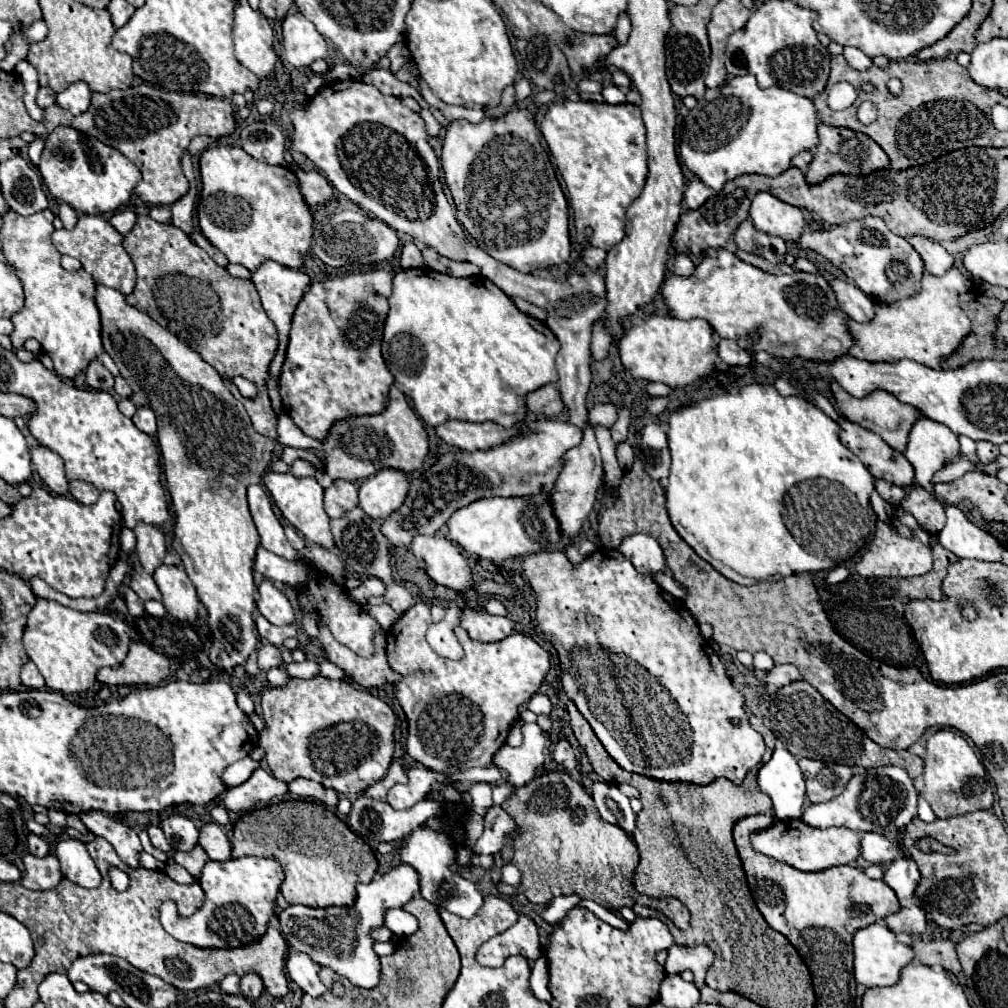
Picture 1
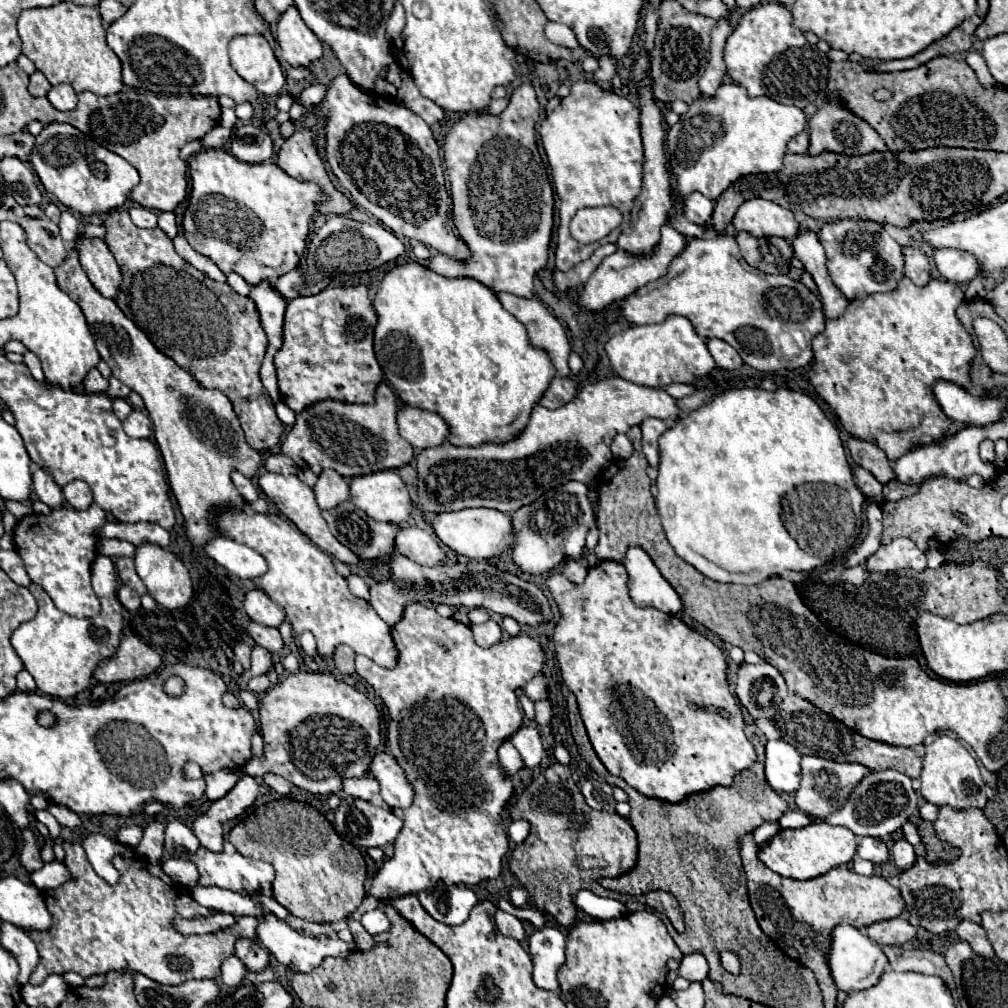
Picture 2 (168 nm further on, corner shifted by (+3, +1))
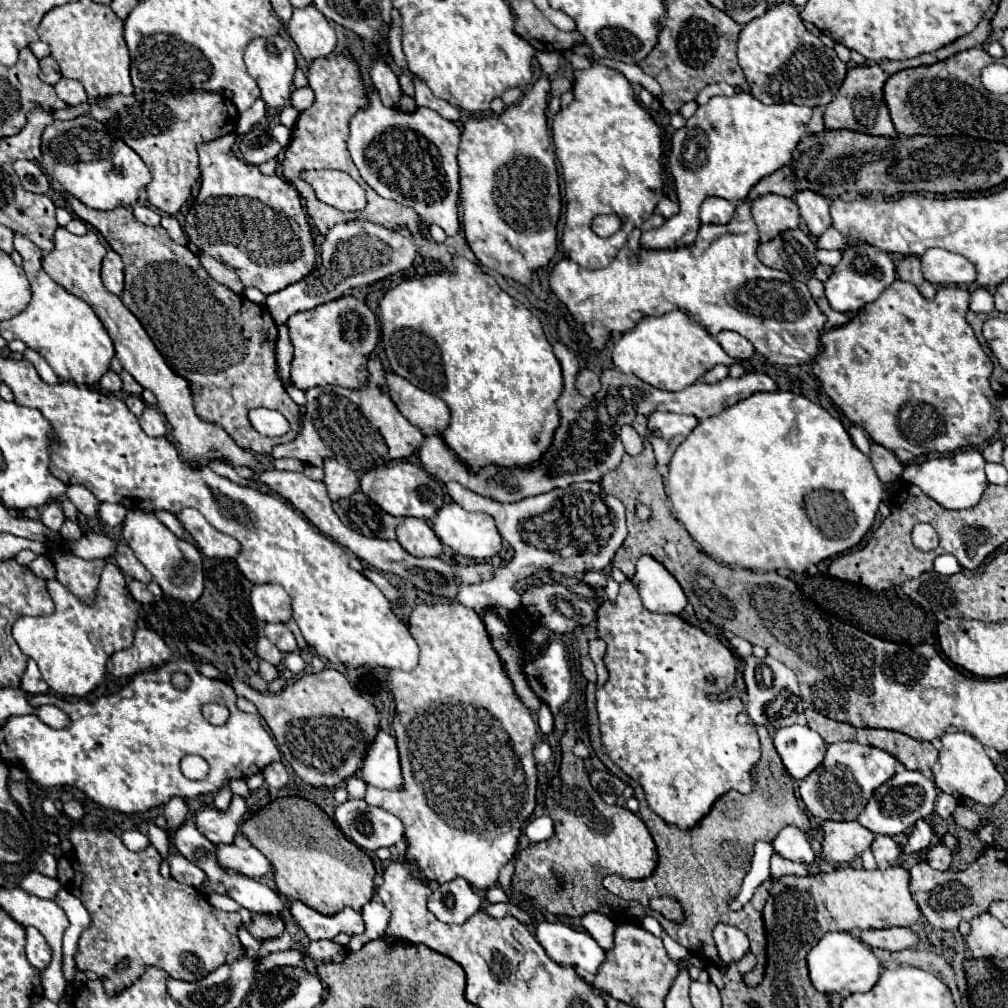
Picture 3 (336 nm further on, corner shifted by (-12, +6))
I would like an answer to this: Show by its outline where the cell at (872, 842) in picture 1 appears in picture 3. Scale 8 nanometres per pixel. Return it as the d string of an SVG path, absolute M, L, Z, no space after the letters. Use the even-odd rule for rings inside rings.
M875 835L871 851L873 851L877 863L893 863L893 861L897 861L901 847L889 835Z

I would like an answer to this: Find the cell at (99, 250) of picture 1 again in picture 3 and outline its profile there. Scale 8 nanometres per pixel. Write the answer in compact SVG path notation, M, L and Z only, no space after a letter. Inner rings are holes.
M107 249L107 255L103 259L103 267L101 267L101 279L103 279L103 285L115 293L115 295L121 295L123 293L123 261L121 261L121 255L115 253L113 249Z

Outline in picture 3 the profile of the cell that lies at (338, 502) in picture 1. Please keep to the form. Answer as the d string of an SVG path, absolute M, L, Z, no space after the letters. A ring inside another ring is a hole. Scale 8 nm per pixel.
M325 459L325 467L323 469L325 469L323 483L327 485L329 497L333 501L351 497L353 493L359 491L359 479L349 467L339 465L335 459Z

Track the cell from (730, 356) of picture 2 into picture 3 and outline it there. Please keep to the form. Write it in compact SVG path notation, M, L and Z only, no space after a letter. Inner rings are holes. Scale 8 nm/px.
M721 331L717 335L717 343L723 347L723 351L729 357L739 359L739 361L747 361L747 359L751 359L755 355L753 345L745 337L735 333L735 331Z

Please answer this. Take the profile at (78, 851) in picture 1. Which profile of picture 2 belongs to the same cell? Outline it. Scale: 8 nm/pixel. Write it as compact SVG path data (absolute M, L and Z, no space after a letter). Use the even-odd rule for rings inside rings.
M50 862L44 864L44 868L30 874L30 884L34 884L38 890L52 890L62 886L70 878L68 868L62 862Z

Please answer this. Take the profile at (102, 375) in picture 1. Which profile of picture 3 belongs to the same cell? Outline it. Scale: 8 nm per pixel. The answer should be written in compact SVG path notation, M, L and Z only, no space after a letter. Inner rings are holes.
M111 369L101 377L99 383L101 383L101 389L107 391L107 393L119 393L121 391L121 385L123 385L121 383L121 377L115 371L111 371Z

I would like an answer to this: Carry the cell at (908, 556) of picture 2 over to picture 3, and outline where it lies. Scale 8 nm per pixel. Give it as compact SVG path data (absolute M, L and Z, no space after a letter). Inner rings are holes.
M919 523L917 525L917 539L915 539L915 543L917 543L917 549L921 549L921 551L935 549L937 543L939 543L935 529L931 525L927 525L927 523Z

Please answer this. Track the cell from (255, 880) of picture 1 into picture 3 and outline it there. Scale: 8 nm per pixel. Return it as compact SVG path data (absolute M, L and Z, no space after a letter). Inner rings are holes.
M217 845L217 863L225 871L235 871L245 877L263 877L273 869L273 863L255 847L239 849L237 845Z

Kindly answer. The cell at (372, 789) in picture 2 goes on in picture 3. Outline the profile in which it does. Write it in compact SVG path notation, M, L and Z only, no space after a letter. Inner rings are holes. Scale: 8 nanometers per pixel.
M361 777L347 779L347 793L349 793L349 797L363 799L365 797L365 789L367 789L367 783Z

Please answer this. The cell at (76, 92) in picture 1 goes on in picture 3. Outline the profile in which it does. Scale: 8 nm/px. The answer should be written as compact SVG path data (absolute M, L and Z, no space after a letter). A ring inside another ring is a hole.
M61 79L55 85L55 91L59 95L59 99L63 99L67 105L81 105L87 101L87 93L83 89L83 85L79 81L71 81L71 79Z

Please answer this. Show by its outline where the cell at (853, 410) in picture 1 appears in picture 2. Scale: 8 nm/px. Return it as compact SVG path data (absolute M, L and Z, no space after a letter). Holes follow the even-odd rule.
M902 278L898 288L892 292L852 300L842 318L826 320L824 332L812 338L814 362L808 372L808 380L816 394L836 412L840 424L850 432L850 436L880 446L890 462L896 462L918 444L932 444L940 440L950 430L952 420L948 420L942 412L932 392L936 380L948 380L972 390L968 368L976 356L976 348L970 334L956 318L956 308L962 302L964 292L958 284L932 278L926 286L918 288L912 280ZM894 440L904 440L904 450L894 450Z

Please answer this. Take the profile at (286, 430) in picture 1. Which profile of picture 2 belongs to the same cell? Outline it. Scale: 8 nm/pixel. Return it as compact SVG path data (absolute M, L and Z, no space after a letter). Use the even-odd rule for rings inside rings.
M278 402L276 404L276 412L278 412L278 418L286 424L286 426L292 426L296 422L296 414L284 404L284 402Z

